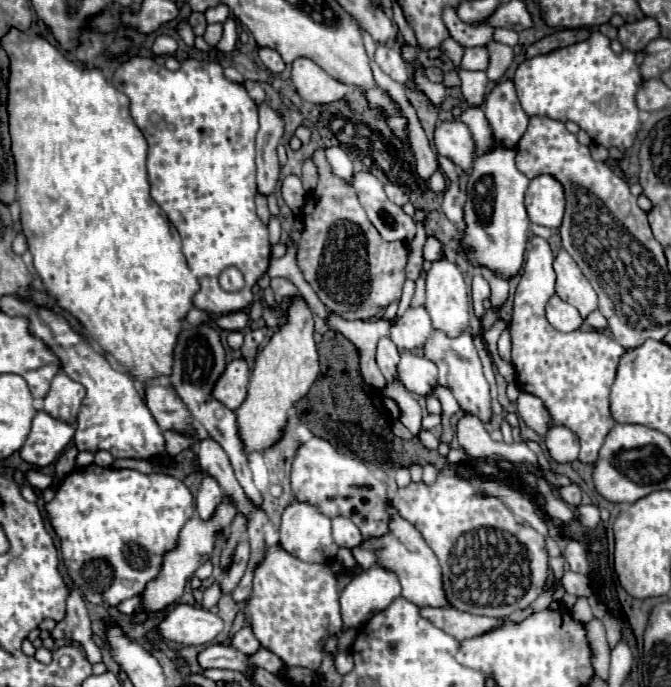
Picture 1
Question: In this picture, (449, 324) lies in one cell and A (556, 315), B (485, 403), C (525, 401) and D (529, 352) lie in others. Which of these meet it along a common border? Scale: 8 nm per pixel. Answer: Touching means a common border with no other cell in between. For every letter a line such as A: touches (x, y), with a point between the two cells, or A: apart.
A: apart
B: touches (449, 335)
C: apart
D: apart

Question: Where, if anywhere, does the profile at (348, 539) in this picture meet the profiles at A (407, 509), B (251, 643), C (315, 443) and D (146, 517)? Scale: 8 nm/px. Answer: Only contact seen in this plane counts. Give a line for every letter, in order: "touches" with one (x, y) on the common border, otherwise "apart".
A: apart
B: apart
C: touches (351, 522)
D: apart

